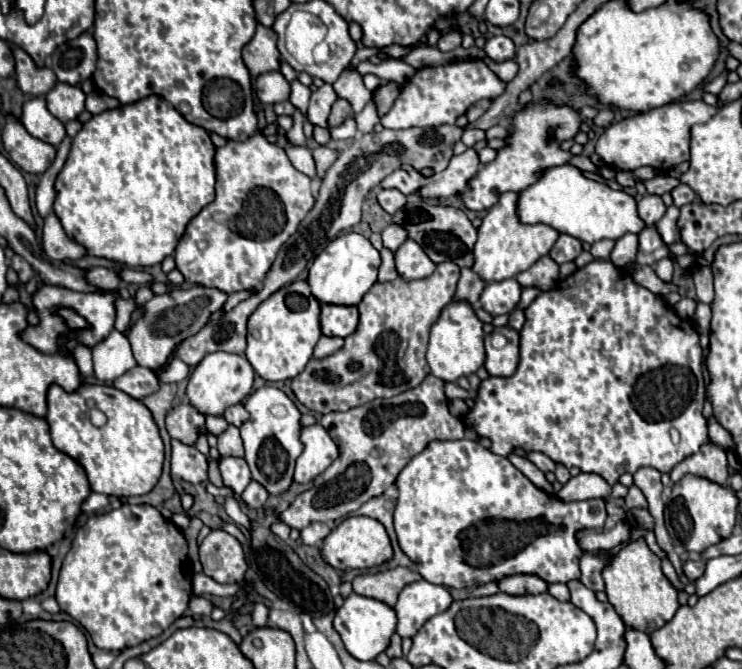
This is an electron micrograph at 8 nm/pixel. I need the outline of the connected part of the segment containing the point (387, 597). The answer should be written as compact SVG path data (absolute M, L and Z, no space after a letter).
M397 567L391 571L381 571L381 573L365 573L357 575L353 579L353 593L377 599L389 607L395 605L399 591L409 585L419 581L421 575L417 571L411 571L407 567Z

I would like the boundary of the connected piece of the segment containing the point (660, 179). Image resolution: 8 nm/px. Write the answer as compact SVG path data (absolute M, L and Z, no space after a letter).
M657 175L653 179L647 179L643 181L643 185L647 187L647 193L651 195L663 195L663 193L669 193L673 187L679 185L679 181L675 177L665 177L665 175Z

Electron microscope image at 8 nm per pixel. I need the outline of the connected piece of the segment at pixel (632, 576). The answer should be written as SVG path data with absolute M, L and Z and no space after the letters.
M645 537L621 545L619 551L613 553L605 563L603 579L605 579L607 599L615 607L623 623L647 635L663 627L679 609L677 589L663 575L661 559L647 547Z

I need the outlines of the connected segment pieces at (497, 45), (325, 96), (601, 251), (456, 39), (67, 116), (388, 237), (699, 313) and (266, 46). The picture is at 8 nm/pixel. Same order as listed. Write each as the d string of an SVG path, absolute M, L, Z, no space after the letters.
M497 35L497 37L491 37L483 51L487 53L487 57L491 57L493 61L505 61L505 59L511 59L515 57L515 45L509 37L505 35Z
M323 85L319 87L313 95L311 95L311 101L309 101L309 111L307 111L307 119L313 123L313 125L321 125L321 127L327 127L327 117L329 117L329 111L331 111L331 105L335 103L337 99L337 93L331 85Z
M611 239L597 241L597 243L591 245L591 255L593 255L595 259L599 259L599 257L601 257L601 259L607 259L607 257L611 255L613 247L615 247L615 241L611 241Z
M459 31L445 33L445 35L439 39L439 43L437 43L437 47L439 47L441 51L451 51L451 49L455 49L455 47L459 47L459 45L461 45L461 33L459 33Z
M57 83L47 95L47 109L61 121L67 123L75 119L85 109L85 93L81 87L69 83Z
M389 225L383 231L383 247L387 247L393 253L403 245L405 239L407 239L407 231L401 225Z
M699 303L697 305L697 311L695 311L695 315L693 315L693 323L695 323L695 329L697 329L697 333L709 333L709 321L711 321L711 309L709 309L709 305L705 305L705 303Z
M257 25L257 33L253 39L243 47L243 61L251 73L251 79L255 79L261 73L279 69L281 55L277 51L277 35L271 27Z

